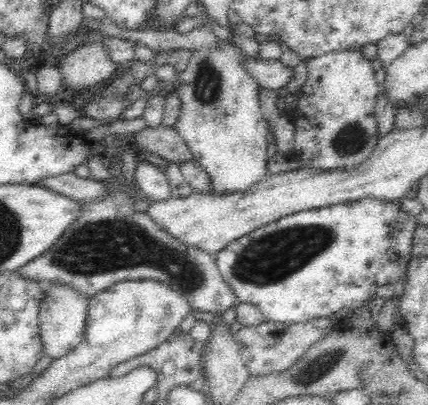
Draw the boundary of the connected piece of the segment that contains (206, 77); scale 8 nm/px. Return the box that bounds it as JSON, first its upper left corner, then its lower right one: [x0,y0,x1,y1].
[175,40,268,195]

